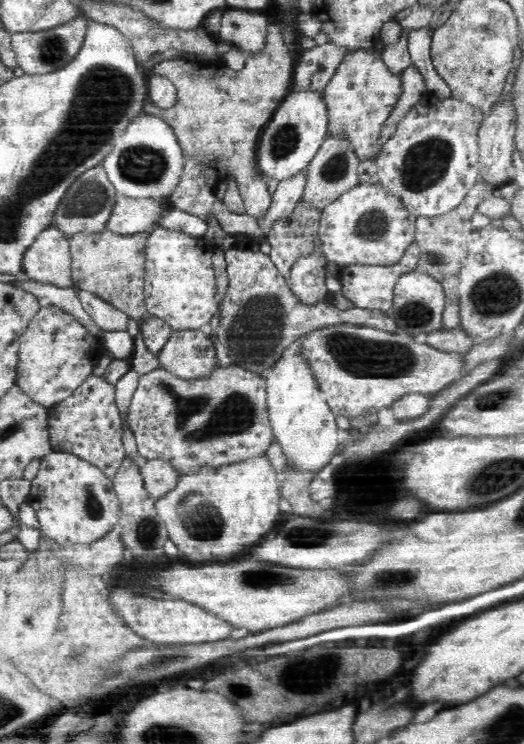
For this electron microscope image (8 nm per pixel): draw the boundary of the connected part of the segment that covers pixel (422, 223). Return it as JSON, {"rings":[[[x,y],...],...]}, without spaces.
{"rings":[[[478,180],[477,185],[465,196],[461,206],[444,216],[428,218],[416,217],[416,243],[419,248],[420,260],[417,270],[437,279],[445,290],[445,310],[442,316],[442,328],[450,330],[460,325],[460,301],[458,301],[458,276],[460,262],[464,260],[467,252],[467,238],[475,228],[472,218],[478,213],[478,206],[485,198],[491,196],[492,191]]]}

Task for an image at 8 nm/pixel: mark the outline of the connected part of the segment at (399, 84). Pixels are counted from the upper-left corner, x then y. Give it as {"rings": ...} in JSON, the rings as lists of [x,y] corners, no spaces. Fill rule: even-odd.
{"rings":[[[351,50],[344,54],[344,60],[321,92],[329,107],[329,135],[344,135],[352,143],[360,160],[374,159],[382,148],[379,134],[397,102],[404,96],[404,83],[400,75],[390,72],[378,52]]]}

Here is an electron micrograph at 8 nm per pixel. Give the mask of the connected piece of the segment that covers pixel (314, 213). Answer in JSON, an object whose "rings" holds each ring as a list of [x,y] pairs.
{"rings":[[[302,203],[296,206],[296,209],[290,216],[279,219],[268,229],[267,241],[272,247],[269,257],[277,266],[279,273],[288,281],[290,278],[290,270],[297,264],[301,257],[315,253],[316,256],[324,256],[322,250],[322,242],[320,240],[320,224],[322,213],[316,207],[312,207],[309,203]]]}

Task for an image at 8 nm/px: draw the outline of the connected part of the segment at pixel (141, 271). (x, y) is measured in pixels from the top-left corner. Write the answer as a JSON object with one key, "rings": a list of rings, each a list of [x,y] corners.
{"rings":[[[104,229],[99,233],[73,234],[69,240],[73,284],[79,290],[94,293],[114,305],[114,308],[124,312],[131,320],[142,320],[147,315],[145,250],[148,241],[148,231],[122,235]]]}

